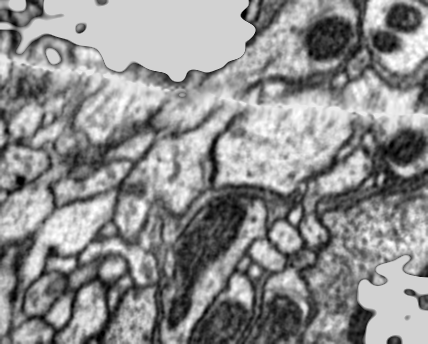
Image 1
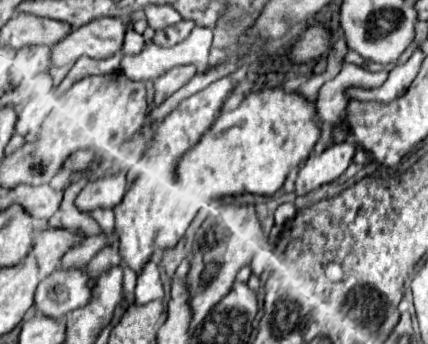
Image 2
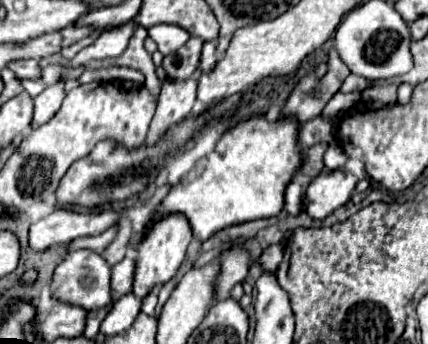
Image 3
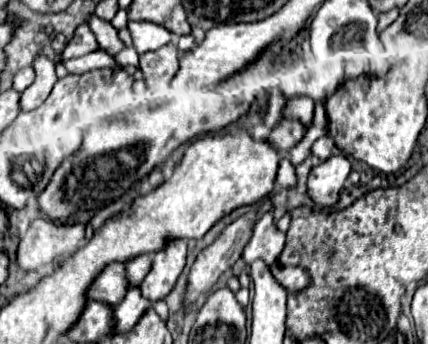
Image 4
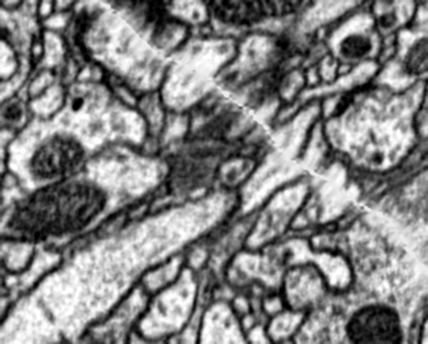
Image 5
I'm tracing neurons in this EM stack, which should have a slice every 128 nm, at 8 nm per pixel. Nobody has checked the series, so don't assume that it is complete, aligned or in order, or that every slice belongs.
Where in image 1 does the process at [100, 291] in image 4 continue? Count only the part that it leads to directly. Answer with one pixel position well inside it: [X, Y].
[43, 294]

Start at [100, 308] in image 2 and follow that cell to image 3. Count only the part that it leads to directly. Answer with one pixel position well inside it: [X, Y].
[122, 273]

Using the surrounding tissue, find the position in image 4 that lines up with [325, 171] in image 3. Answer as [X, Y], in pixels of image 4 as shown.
[323, 159]

